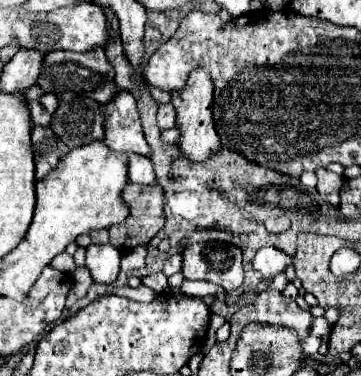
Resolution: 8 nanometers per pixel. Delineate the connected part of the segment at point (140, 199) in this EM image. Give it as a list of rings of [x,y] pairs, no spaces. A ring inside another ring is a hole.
[[[128,183],[124,199],[130,207],[130,215],[124,223],[110,227],[110,243],[120,251],[148,245],[166,223],[164,193],[158,185]]]

